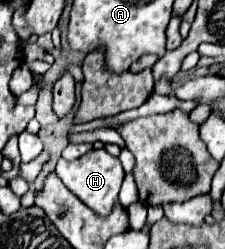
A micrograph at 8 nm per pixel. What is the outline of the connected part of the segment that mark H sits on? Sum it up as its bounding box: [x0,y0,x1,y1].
[56,149,124,217]

